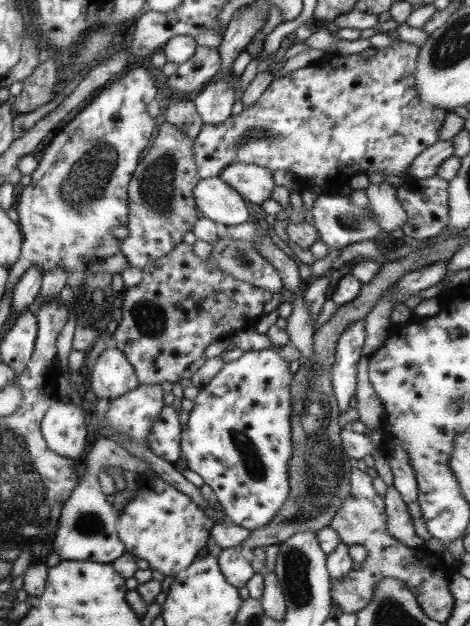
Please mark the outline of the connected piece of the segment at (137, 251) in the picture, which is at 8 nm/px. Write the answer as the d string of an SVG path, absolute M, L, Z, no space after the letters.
M166 121L159 125L156 138L138 161L126 187L128 234L118 241L118 248L123 258L140 270L150 260L170 252L197 219L193 188L200 178L193 157L193 140L172 125Z

